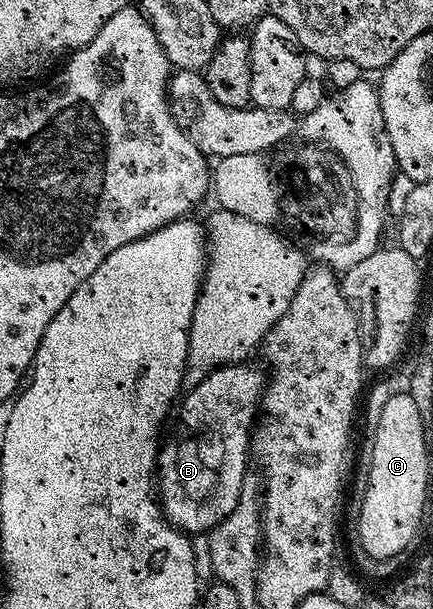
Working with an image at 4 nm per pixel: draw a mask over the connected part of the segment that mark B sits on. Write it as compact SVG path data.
M249 363L223 365L206 373L189 394L184 394L181 405L182 425L173 433L169 442L160 446L157 454L155 489L159 494L161 512L170 525L186 534L204 534L212 530L217 522L231 515L243 487L245 466L249 463L249 439L255 418L259 413L261 395L265 392L267 377Z

